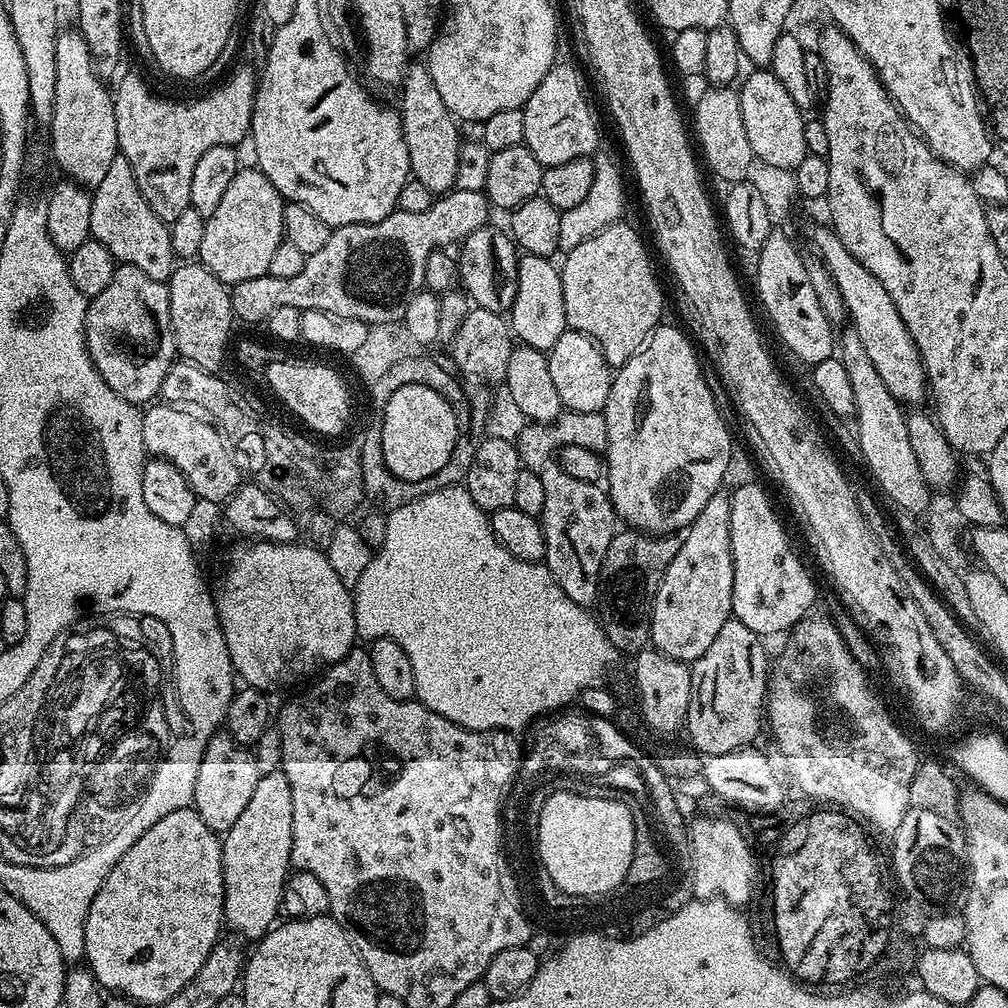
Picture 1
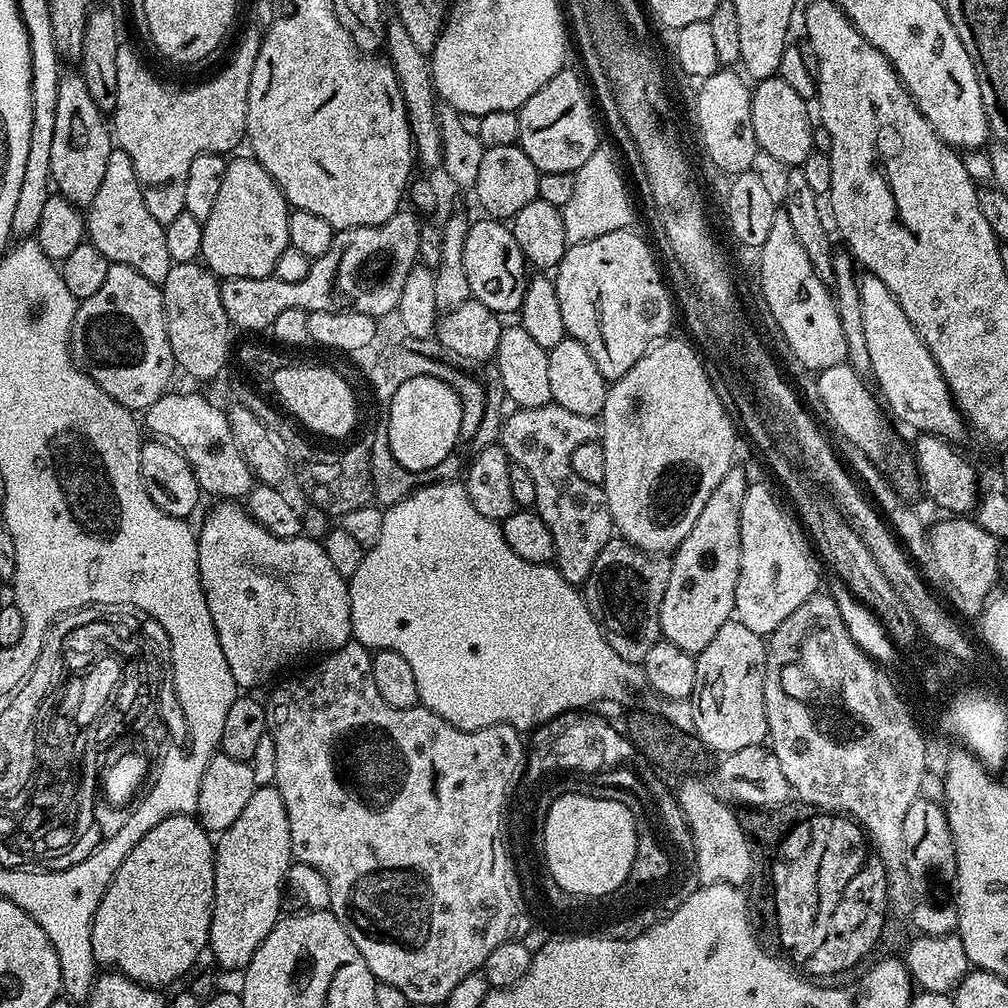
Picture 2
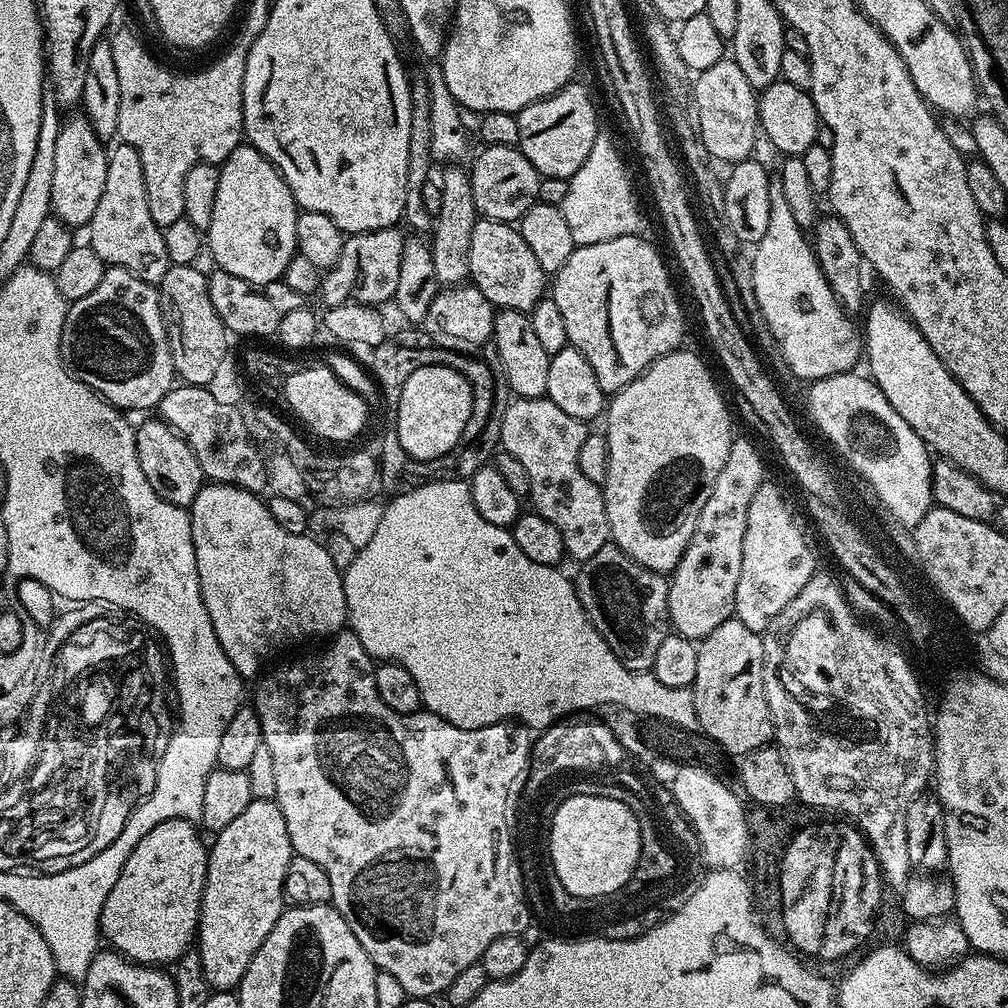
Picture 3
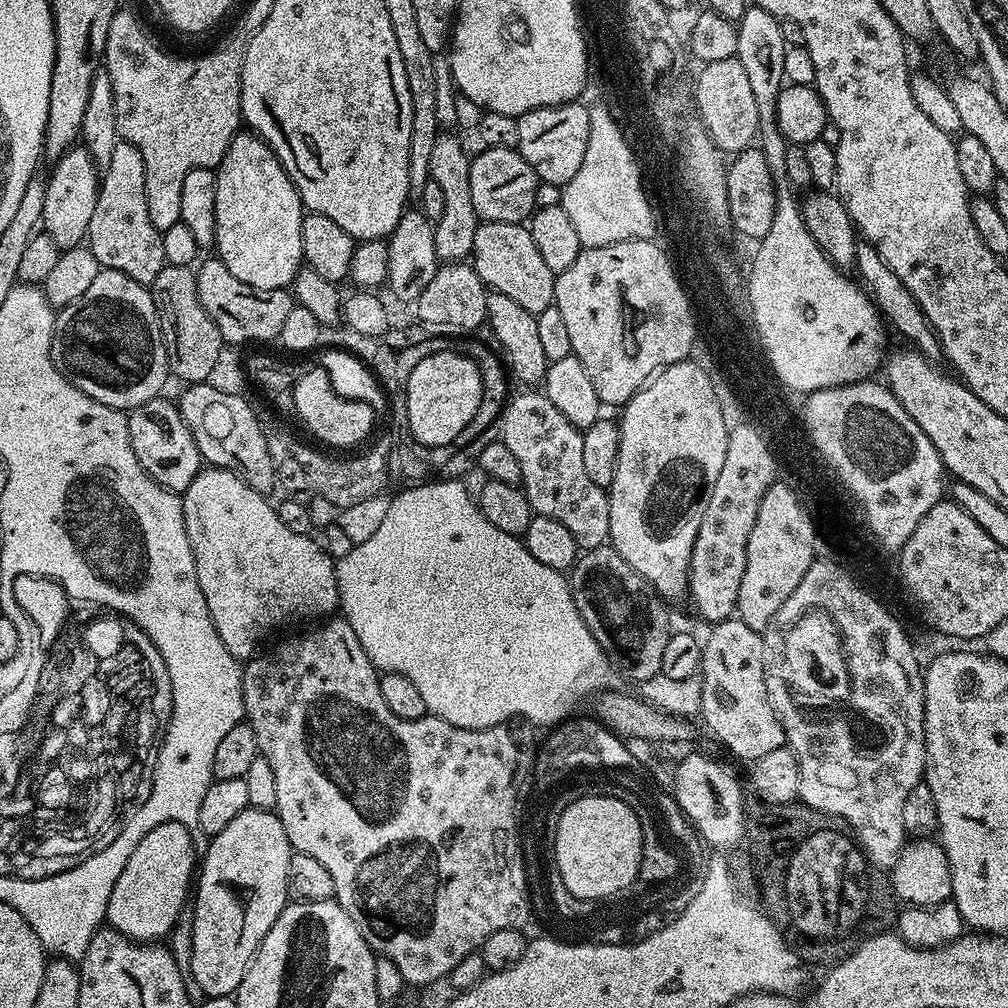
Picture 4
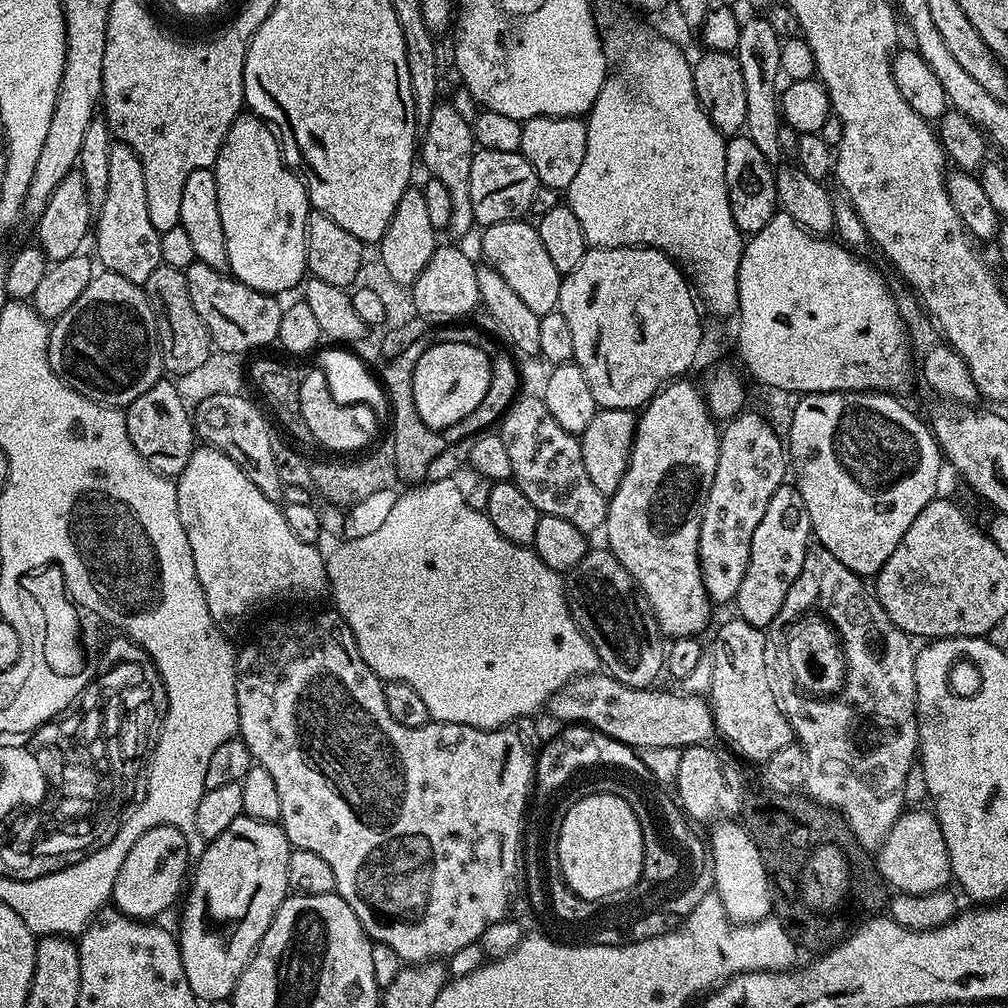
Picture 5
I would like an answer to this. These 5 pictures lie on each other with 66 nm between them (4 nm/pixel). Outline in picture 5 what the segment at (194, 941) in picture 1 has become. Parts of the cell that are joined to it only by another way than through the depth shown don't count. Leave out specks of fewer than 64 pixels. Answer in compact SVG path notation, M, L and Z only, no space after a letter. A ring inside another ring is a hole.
M175 824L154 826L154 830L146 830L146 834L130 846L130 854L126 854L114 878L110 900L117 910L131 920L155 921L160 918L156 916L162 915L176 899L181 899L190 872L188 840L184 837L184 830Z

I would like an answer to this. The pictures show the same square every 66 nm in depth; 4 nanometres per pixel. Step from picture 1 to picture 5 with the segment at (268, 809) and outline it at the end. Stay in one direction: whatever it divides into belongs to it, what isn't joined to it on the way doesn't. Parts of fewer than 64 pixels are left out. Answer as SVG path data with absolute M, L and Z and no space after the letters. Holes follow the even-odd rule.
M243 815L234 818L234 822L230 822L230 826L226 826L222 834L218 834L218 838L207 841L205 848L208 849L201 854L200 861L197 864L195 861L194 871L186 888L178 943L190 990L194 990L197 1000L211 1002L228 1000L235 992L236 983L244 973L244 967L252 961L252 955L256 953L256 947L266 934L274 914L282 906L284 897L289 895L288 863L293 847L288 843L279 823Z

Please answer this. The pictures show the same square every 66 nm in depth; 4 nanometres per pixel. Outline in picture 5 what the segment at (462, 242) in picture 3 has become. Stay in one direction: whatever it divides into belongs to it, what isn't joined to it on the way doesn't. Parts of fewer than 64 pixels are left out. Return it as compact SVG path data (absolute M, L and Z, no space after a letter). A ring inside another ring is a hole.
M437 103L430 114L430 126L422 130L422 143L418 156L428 167L427 175L433 180L442 182L450 194L450 222L447 235L464 236L474 228L474 206L470 206L470 162L474 151L472 126L469 117L464 117L452 104Z

